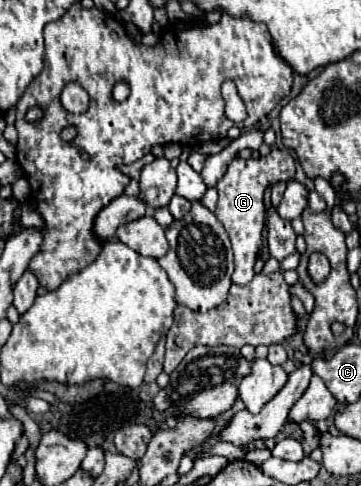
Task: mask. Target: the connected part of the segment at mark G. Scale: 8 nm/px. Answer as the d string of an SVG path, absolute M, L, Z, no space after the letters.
M270 150L268 156L262 158L248 158L238 160L234 158L226 170L226 174L218 180L216 190L220 194L216 206L216 218L226 228L232 250L234 250L234 264L236 270L232 274L234 284L248 284L254 278L254 264L258 260L258 252L262 246L262 232L264 232L264 194L270 186L278 182L290 182L296 174L296 158L288 150Z

